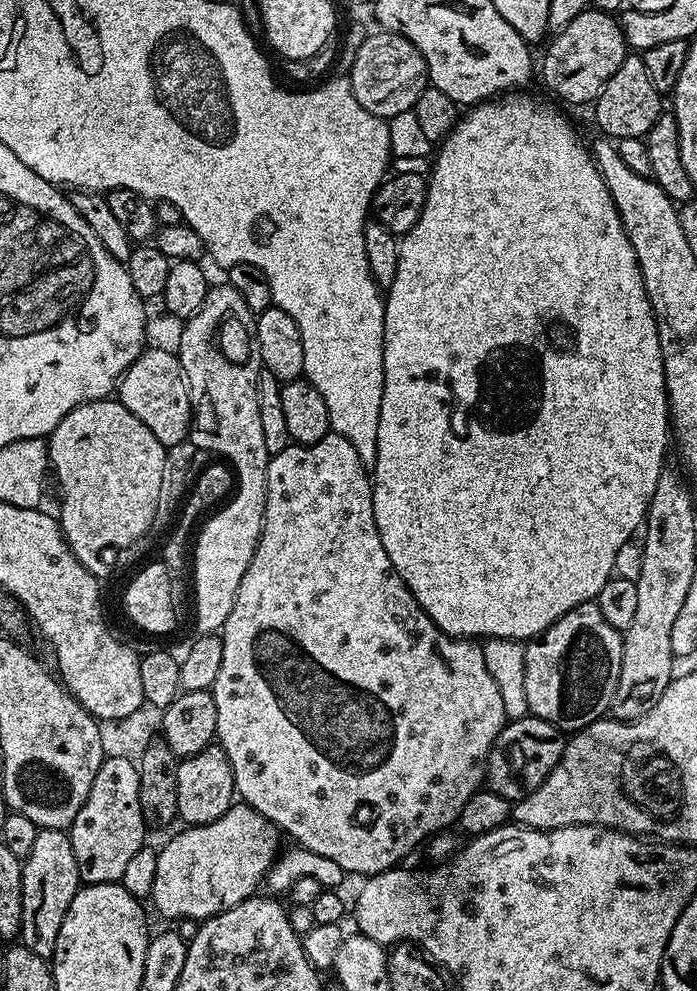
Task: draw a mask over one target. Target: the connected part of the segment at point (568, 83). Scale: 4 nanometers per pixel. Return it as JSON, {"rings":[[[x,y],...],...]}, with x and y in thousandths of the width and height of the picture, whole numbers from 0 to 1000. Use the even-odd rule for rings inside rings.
{"rings":[[[851,7],[831,12],[812,27],[802,29],[793,36],[798,37],[780,57],[780,85],[799,97],[799,102],[811,101],[815,105],[848,106],[861,98],[867,84],[904,55],[888,19],[879,13],[861,12]]]}

